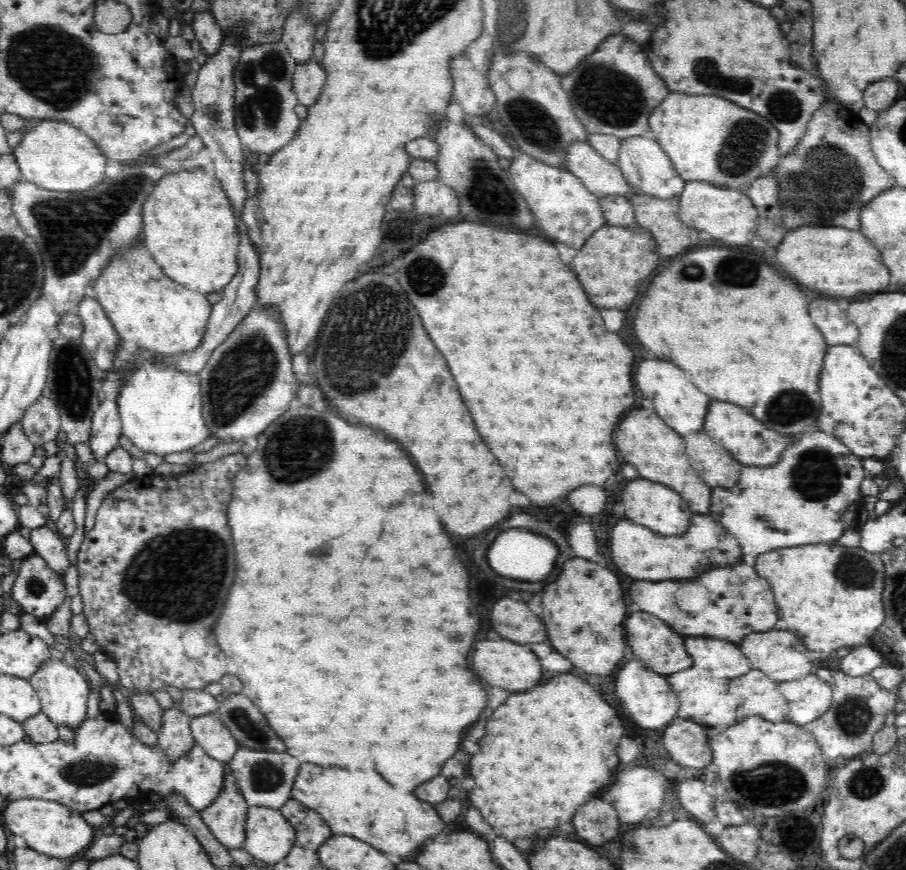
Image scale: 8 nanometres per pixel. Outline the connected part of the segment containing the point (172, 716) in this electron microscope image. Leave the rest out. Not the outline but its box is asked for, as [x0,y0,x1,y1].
[156,708,195,759]

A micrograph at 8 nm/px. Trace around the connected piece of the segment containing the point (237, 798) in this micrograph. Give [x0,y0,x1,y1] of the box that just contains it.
[199,763,248,850]

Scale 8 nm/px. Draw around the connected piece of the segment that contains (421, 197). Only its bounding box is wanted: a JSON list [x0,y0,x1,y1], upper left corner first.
[411,179,459,216]

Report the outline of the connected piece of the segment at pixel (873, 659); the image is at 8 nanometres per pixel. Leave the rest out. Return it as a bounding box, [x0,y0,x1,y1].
[839,645,888,676]

